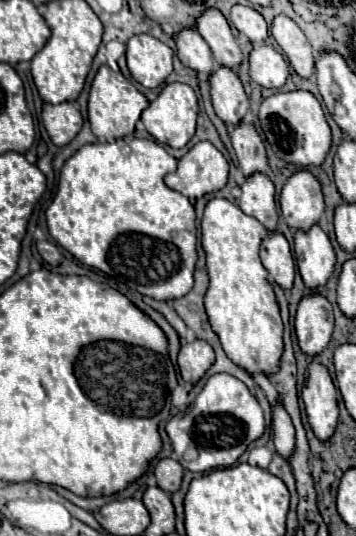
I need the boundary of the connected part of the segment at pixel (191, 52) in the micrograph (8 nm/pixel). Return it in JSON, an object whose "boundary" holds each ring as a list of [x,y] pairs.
{"boundary":[[[182,30],[182,34],[176,36],[176,46],[180,62],[190,70],[204,74],[206,78],[216,70],[216,62],[210,60],[210,48],[202,42],[202,36],[196,30]]]}

